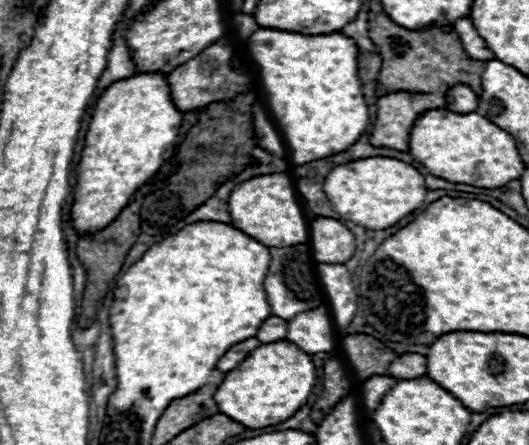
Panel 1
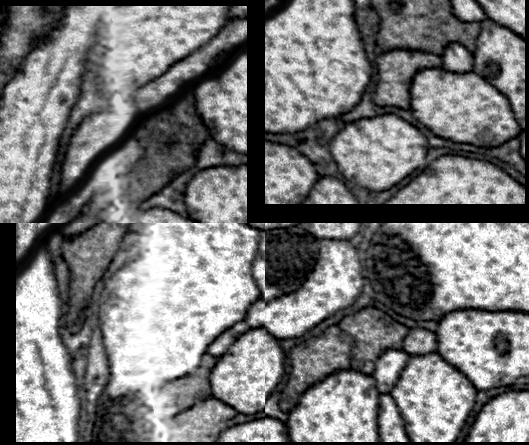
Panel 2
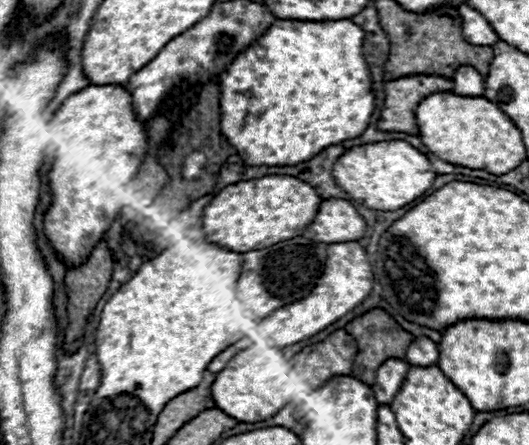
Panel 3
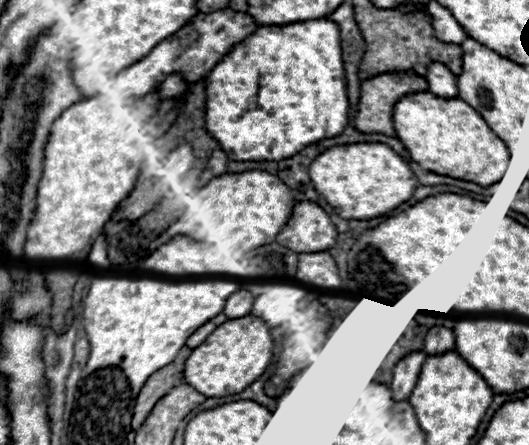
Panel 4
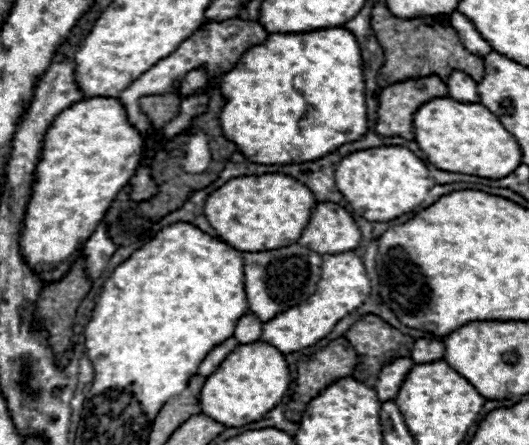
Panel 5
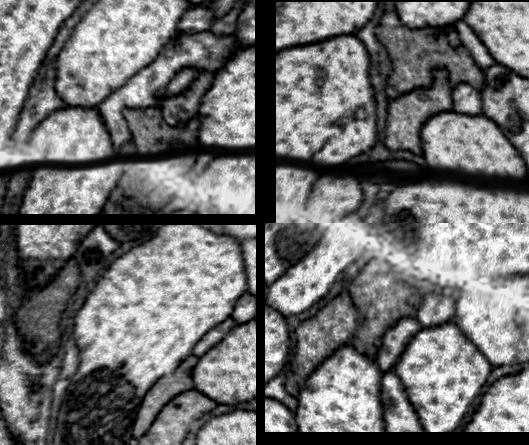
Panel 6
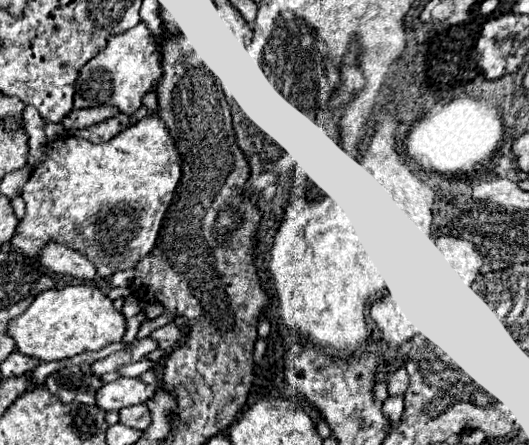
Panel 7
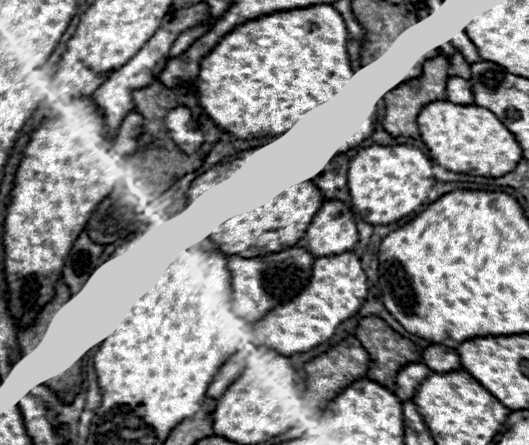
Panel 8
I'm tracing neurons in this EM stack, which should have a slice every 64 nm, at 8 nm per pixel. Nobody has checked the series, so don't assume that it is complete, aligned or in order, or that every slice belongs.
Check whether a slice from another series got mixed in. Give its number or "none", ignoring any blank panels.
7

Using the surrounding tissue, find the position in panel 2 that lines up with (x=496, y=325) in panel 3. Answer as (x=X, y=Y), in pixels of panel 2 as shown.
(x=493, y=312)

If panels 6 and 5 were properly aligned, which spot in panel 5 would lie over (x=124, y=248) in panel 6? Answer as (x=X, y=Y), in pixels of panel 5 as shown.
(x=122, y=253)

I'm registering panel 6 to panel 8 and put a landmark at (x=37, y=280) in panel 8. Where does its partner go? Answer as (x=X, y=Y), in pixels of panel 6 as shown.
(x=43, y=268)

